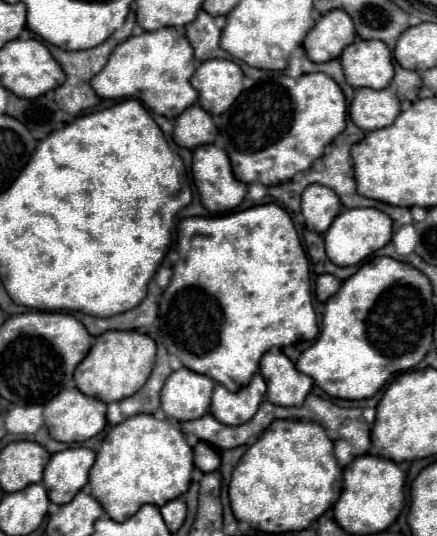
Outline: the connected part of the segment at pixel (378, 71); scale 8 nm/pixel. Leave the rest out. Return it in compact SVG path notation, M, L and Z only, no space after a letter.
M357 37L341 53L341 65L345 79L351 87L385 89L393 81L391 51L381 41L365 41Z

